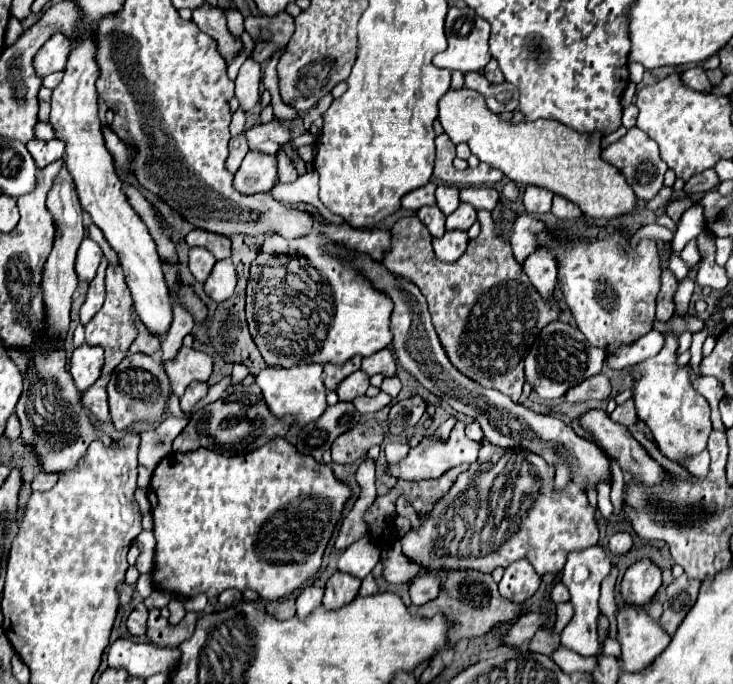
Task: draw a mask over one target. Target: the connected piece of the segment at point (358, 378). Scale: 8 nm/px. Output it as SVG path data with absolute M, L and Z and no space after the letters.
M358 370L358 372L354 372L352 376L348 376L344 382L340 382L340 386L336 388L336 392L338 392L340 400L350 402L350 400L354 400L356 396L364 396L366 390L368 390L368 386L370 386L368 376L366 376L362 370Z

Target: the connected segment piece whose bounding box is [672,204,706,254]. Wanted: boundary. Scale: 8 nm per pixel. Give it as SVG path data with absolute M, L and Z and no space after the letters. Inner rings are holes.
M692 204L686 208L678 220L678 232L672 240L672 252L680 254L680 250L694 240L702 230L706 230L706 216L702 204Z

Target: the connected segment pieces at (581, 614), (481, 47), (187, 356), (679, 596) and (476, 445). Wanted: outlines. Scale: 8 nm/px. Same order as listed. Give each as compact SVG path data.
M600 546L586 548L584 552L578 554L568 554L568 562L562 570L562 584L570 590L570 602L574 606L574 616L568 622L568 626L562 630L560 638L566 648L582 654L582 656L594 656L600 650L600 640L598 640L598 598L600 598L600 582L604 576L608 576L612 570L612 562L608 560L606 552Z
M450 8L446 16L446 36L448 48L434 58L438 68L470 72L482 70L490 62L490 24L470 8Z
M182 346L180 352L176 354L176 358L164 362L164 370L170 378L172 392L176 396L182 396L190 382L194 382L194 380L206 382L210 378L210 374L212 374L212 356L208 356L206 352Z
M686 574L676 578L666 588L666 602L664 602L664 614L660 618L660 626L672 636L680 622L686 618L690 608L694 606L700 590L700 580L692 580Z
M456 422L456 426L452 428L450 436L446 440L430 436L424 438L418 446L414 446L408 456L400 462L400 464L390 464L390 472L396 478L404 478L404 480L424 480L424 478L438 478L442 476L446 470L458 466L458 464L474 464L478 460L478 452L482 448L482 442L474 442L465 434L465 423Z

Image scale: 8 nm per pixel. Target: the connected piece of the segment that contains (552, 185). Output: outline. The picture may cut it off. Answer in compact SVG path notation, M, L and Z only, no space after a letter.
M448 90L440 100L438 114L444 132L454 144L466 142L482 162L502 170L510 180L524 186L548 188L580 206L582 216L614 220L636 210L636 194L614 166L600 158L600 134L580 134L556 120L510 124L486 108L484 96L474 90Z

